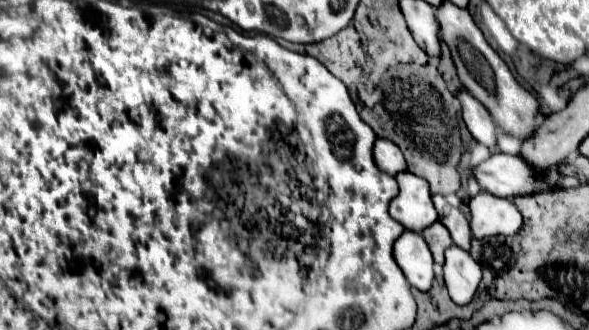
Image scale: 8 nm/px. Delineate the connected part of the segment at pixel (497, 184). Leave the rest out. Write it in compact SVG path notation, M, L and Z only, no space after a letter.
M498 151L474 167L472 175L482 185L482 189L498 197L534 195L560 187L558 183L548 181L548 173L528 165L522 155L506 155Z

